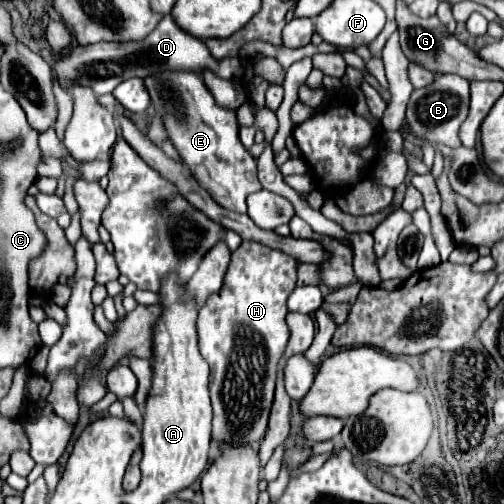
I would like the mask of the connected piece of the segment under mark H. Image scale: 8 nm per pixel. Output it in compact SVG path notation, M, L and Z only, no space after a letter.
M242 242L232 252L232 262L222 288L208 296L198 312L200 354L210 364L210 396L214 408L212 440L254 444L264 438L274 398L276 364L288 344L286 300L296 286L298 262L268 250L258 242Z

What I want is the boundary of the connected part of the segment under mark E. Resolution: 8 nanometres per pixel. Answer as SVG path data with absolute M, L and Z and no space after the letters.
M164 72L164 76L146 78L156 116L164 122L168 138L178 148L184 164L200 186L204 186L220 206L246 214L246 198L262 186L256 176L256 160L238 138L236 112L218 106L194 72Z

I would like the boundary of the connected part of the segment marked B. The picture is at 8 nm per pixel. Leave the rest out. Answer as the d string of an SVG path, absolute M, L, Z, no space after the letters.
M442 74L440 78L436 78L436 82L432 82L432 86L424 86L412 92L406 110L406 120L414 136L428 138L430 142L442 142L450 148L458 148L460 146L458 128L468 116L468 106L470 106L468 80L454 74Z

